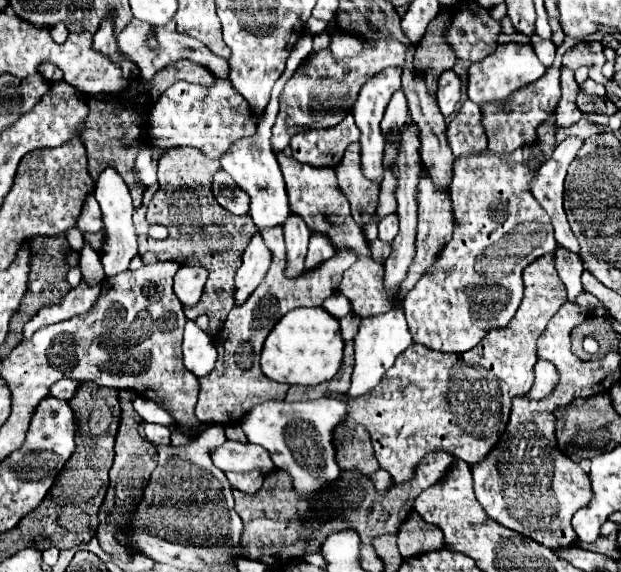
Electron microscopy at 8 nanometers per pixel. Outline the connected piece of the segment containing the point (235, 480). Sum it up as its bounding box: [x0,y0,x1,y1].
[226,470,264,494]

